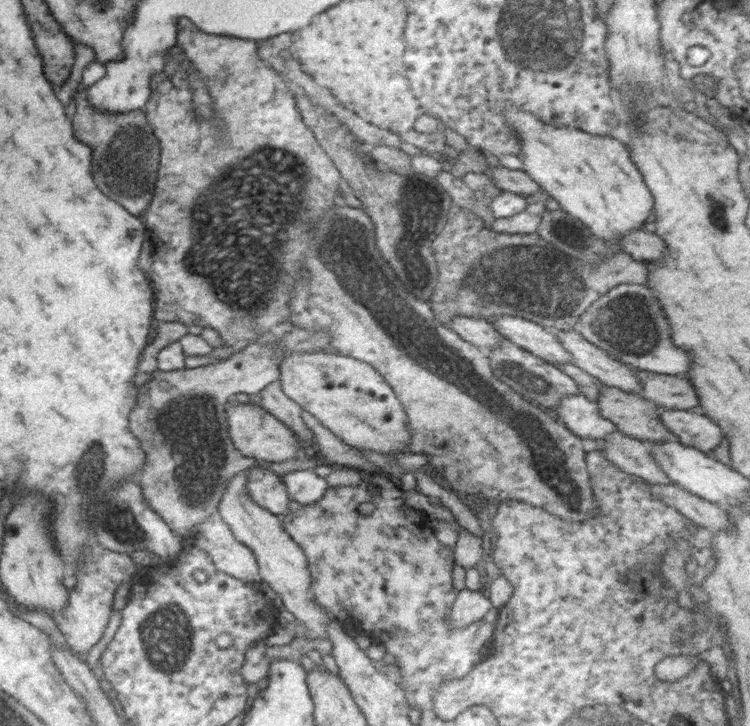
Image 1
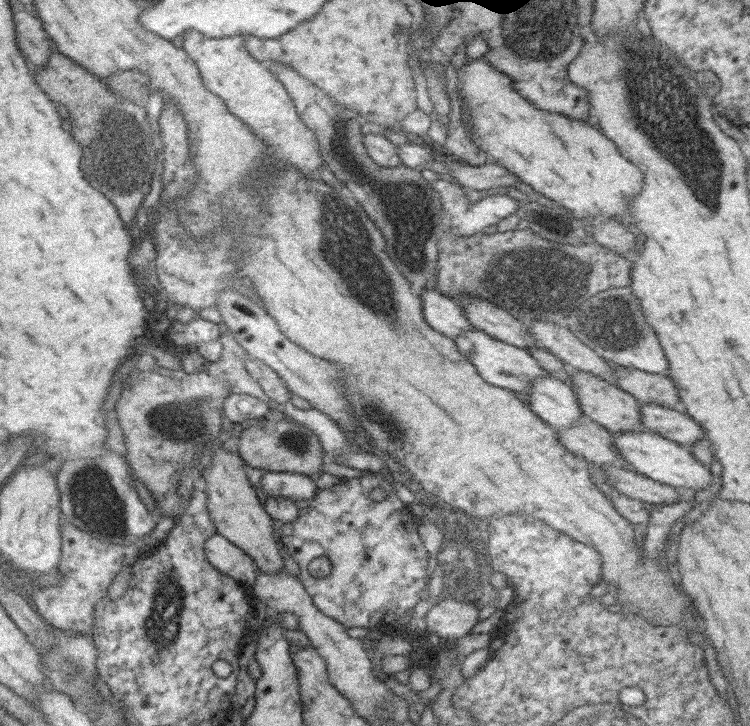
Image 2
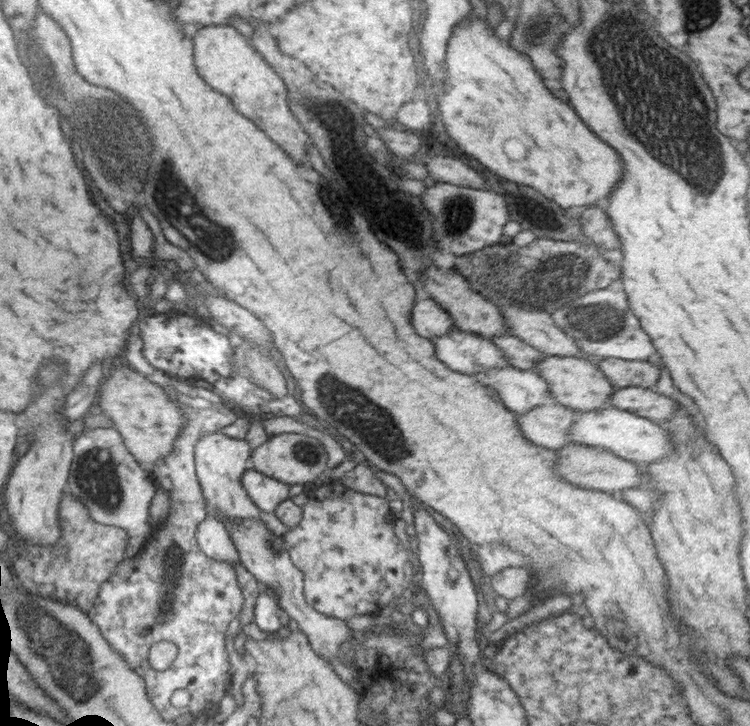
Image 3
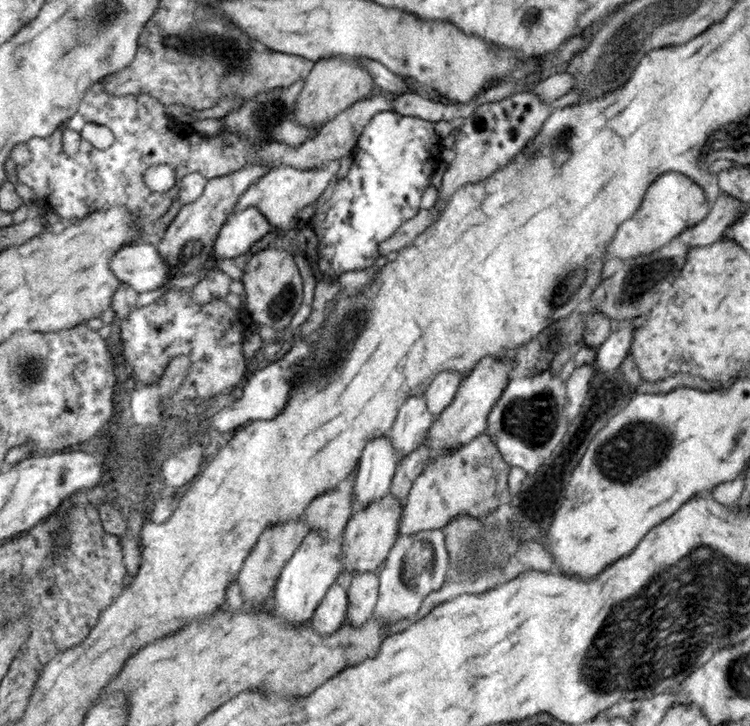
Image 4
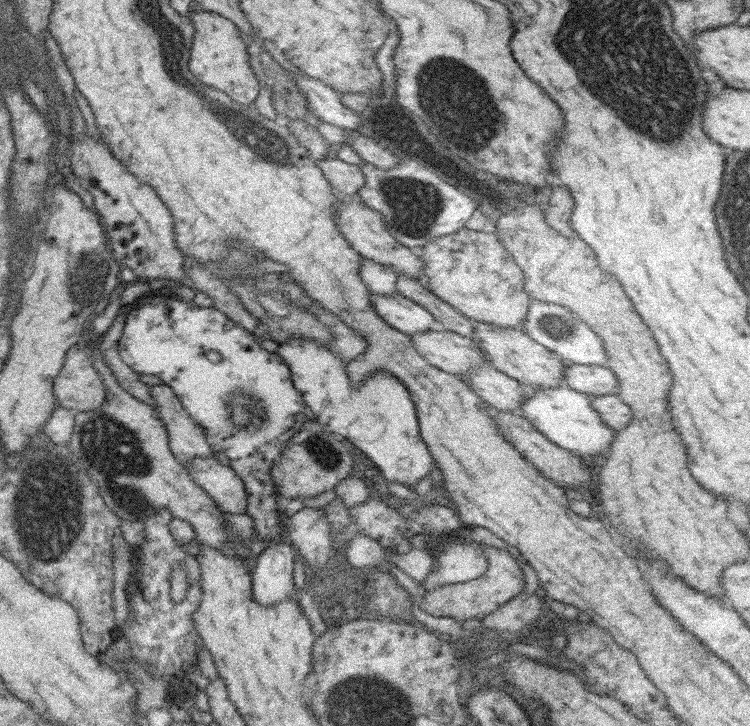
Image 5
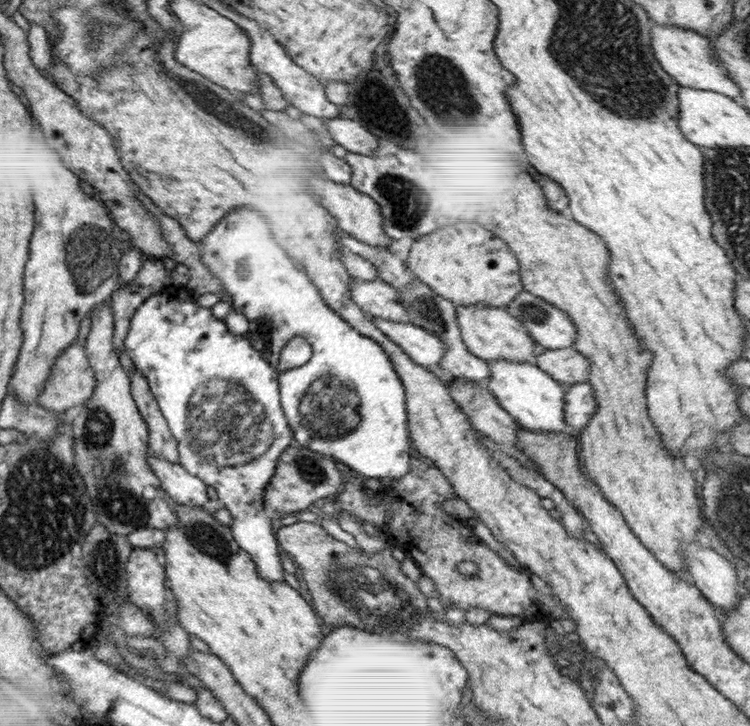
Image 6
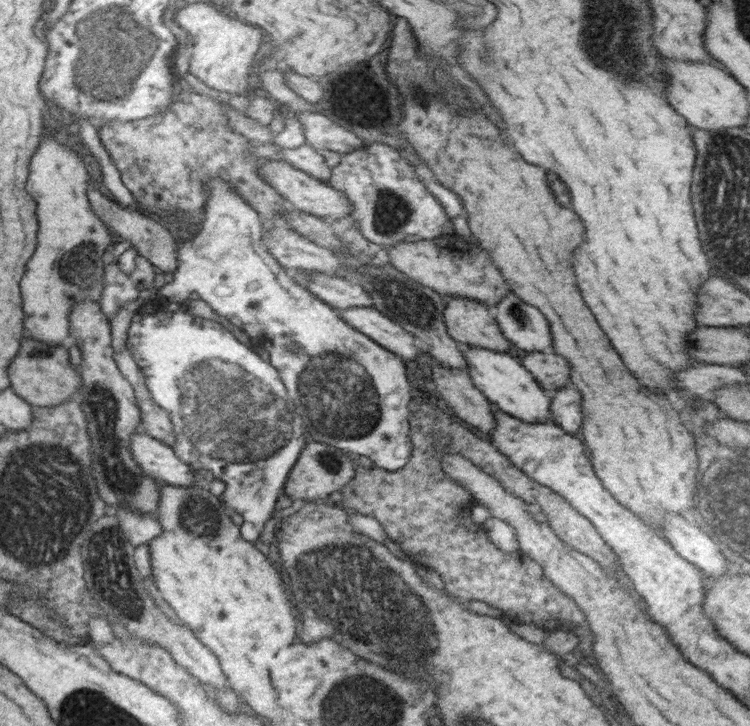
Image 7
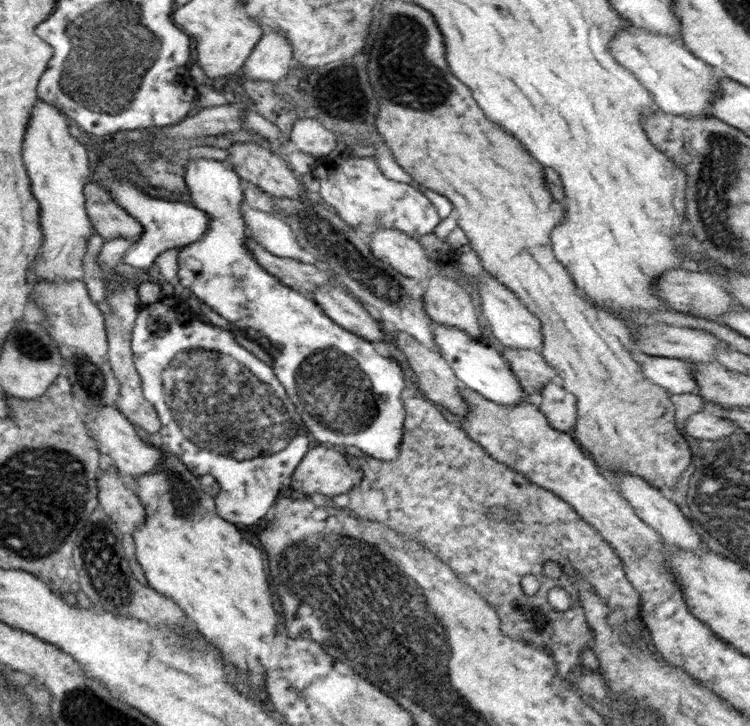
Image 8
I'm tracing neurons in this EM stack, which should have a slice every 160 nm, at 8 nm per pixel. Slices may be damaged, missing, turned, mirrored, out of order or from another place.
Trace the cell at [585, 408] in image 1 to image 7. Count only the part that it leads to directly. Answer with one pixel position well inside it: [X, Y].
[369, 321]

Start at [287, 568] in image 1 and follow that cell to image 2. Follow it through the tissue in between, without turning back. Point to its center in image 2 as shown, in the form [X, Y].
[232, 502]

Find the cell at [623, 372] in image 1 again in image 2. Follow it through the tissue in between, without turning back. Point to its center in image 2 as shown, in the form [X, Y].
[561, 341]

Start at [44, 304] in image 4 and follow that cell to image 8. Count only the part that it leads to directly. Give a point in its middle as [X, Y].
[187, 551]

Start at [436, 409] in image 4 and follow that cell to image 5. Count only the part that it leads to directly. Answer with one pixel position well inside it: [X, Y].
[380, 280]

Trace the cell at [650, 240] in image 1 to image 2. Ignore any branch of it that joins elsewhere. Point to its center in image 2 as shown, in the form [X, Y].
[610, 234]

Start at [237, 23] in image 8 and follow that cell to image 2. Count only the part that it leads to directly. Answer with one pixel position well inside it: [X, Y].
[250, 91]

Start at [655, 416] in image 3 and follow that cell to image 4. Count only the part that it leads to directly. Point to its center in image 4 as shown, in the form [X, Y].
[329, 615]

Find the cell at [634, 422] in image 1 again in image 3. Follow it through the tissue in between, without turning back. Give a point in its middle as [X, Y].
[577, 383]

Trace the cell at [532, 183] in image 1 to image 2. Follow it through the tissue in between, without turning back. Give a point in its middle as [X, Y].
[483, 178]

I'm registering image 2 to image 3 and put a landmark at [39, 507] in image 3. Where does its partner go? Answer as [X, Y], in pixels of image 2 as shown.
[26, 519]

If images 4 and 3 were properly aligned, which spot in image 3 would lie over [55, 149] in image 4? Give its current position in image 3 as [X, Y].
[160, 674]

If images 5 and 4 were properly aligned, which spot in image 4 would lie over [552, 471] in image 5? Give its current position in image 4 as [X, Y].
[266, 535]

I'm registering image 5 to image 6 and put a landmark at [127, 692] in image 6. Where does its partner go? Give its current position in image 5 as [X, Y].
[137, 693]

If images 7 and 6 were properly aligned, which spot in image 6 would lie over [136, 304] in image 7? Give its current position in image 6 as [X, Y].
[141, 293]

